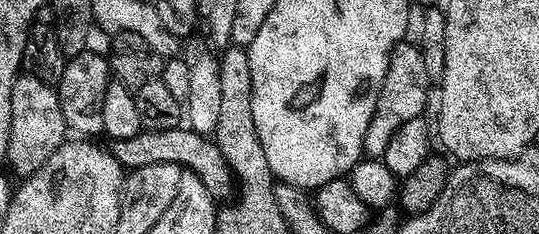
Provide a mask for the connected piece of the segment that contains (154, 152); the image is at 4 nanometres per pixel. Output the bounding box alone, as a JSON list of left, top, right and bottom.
[109,126,231,198]

